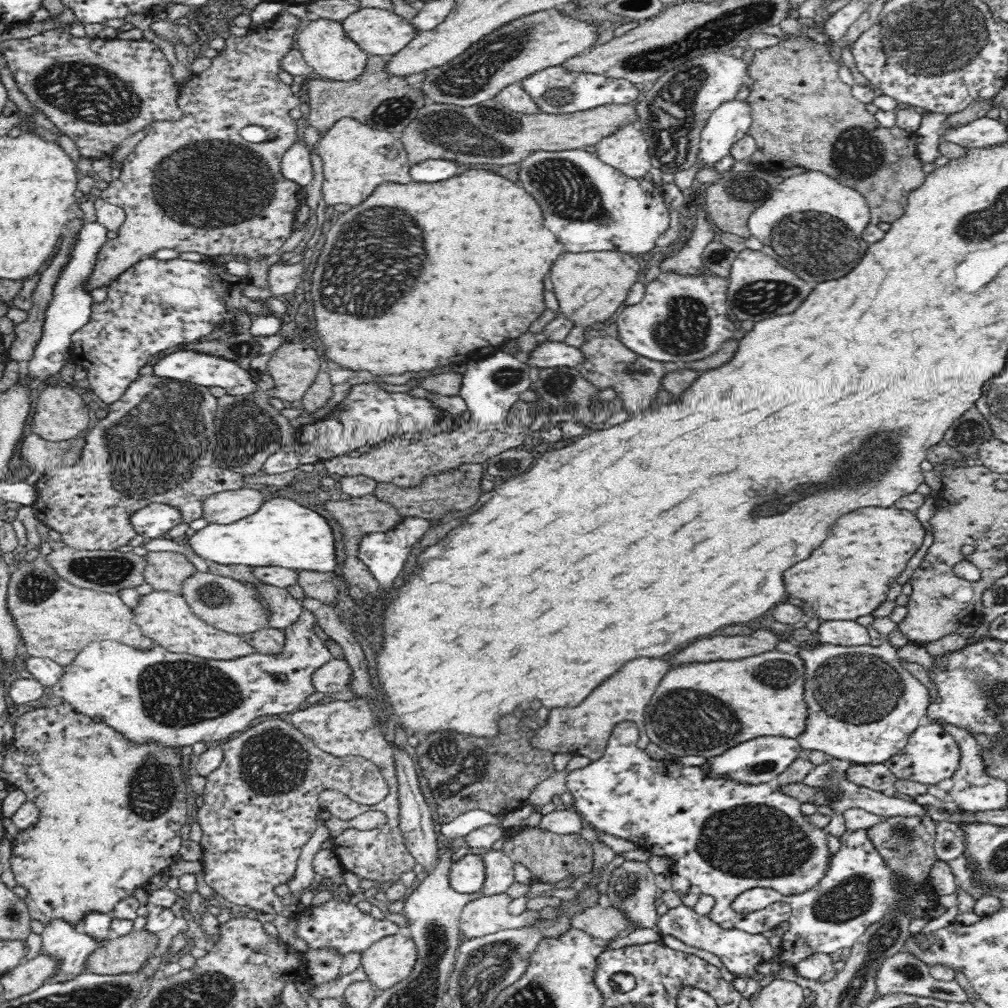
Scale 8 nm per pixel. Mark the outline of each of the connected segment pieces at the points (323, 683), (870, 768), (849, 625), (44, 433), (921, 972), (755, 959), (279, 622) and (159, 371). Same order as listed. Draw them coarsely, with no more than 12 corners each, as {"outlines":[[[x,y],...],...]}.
{"outlines":[[[333,658],[312,674],[316,691],[344,691],[353,670]],[[884,763],[852,764],[848,781],[883,793],[898,777]],[[853,620],[821,621],[815,639],[834,646],[871,641]],[[71,386],[38,396],[31,430],[60,442],[93,423]],[[904,953],[876,970],[876,996],[898,993],[966,1002],[955,980],[932,978],[929,966]],[[684,905],[655,930],[752,978],[777,954],[762,933],[722,928]],[[256,587],[271,609],[268,626],[281,631],[302,614],[302,603],[288,590]],[[180,350],[156,360],[154,375],[228,396],[258,390],[250,370],[204,352]]]}

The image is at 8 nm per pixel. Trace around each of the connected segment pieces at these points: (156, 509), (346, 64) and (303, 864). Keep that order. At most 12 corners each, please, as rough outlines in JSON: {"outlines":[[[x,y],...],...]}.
{"outlines":[[[150,503],[131,516],[136,534],[150,540],[182,523],[174,503]],[[313,17],[296,46],[323,79],[350,82],[368,54],[341,22]],[[318,826],[296,861],[296,872],[287,882],[290,893],[301,894],[314,882],[314,856],[331,838]]]}

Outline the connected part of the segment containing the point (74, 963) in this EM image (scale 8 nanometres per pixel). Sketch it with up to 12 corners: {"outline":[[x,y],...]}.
{"outline":[[44,924],[41,954],[61,962],[48,982],[84,972],[100,943],[72,924]]}

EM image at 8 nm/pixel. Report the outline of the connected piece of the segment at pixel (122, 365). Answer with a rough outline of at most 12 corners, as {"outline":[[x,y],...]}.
{"outline":[[148,256],[72,336],[109,406],[159,352],[272,314],[222,264]]}

